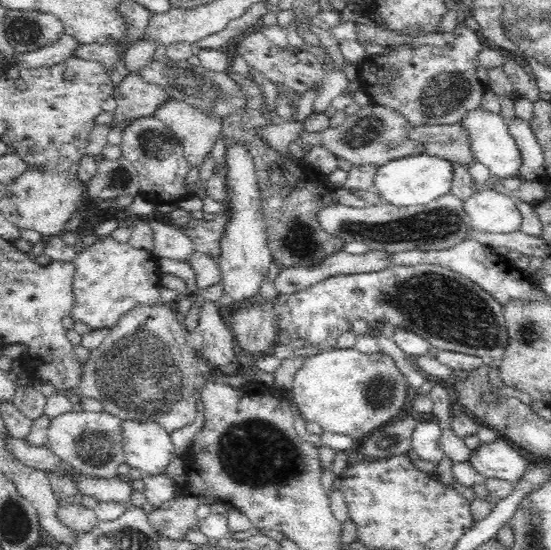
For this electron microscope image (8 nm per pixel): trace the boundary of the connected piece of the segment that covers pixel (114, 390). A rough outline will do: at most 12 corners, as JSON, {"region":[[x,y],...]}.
{"region":[[175,305],[119,317],[79,387],[168,433],[200,409]]}

